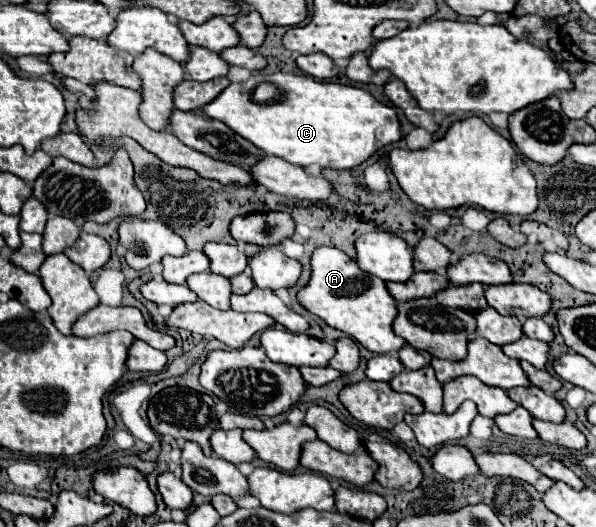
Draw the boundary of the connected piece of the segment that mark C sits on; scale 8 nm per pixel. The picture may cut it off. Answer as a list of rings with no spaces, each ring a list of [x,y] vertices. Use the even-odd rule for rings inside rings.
[[[256,74],[246,82],[232,82],[226,92],[204,106],[204,114],[224,122],[242,138],[258,144],[264,154],[284,158],[298,166],[318,164],[320,168],[352,170],[382,146],[402,138],[394,106],[378,102],[362,88],[324,82],[306,74]],[[266,80],[284,94],[280,102],[254,102],[256,86]]]

